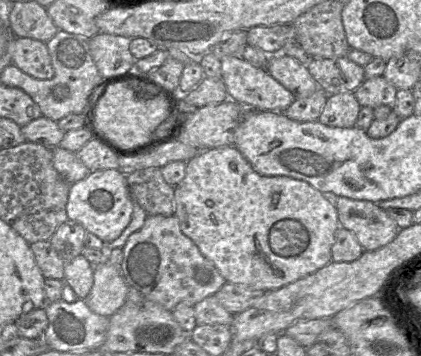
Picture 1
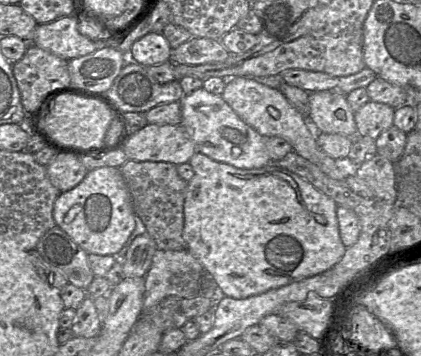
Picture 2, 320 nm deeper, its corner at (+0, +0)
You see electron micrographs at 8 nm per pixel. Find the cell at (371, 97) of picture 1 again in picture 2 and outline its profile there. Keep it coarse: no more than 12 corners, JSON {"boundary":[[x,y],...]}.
{"boundary":[[369,101],[354,112],[358,136],[394,126],[395,108]]}

